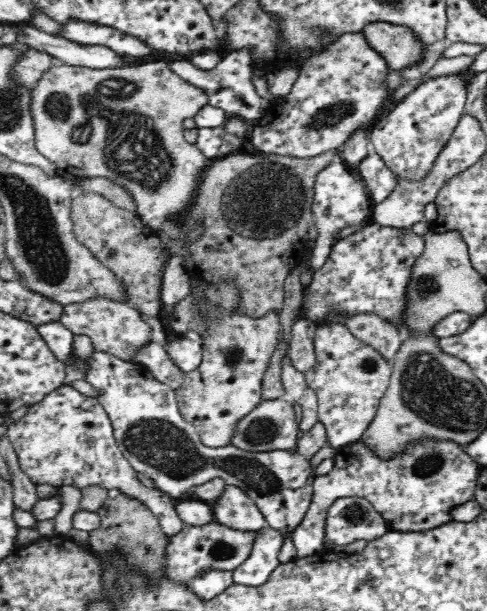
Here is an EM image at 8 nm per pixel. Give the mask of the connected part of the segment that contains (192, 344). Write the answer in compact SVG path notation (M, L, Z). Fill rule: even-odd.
M178 335L169 338L168 354L175 365L183 371L195 371L202 362L202 339L193 335Z

